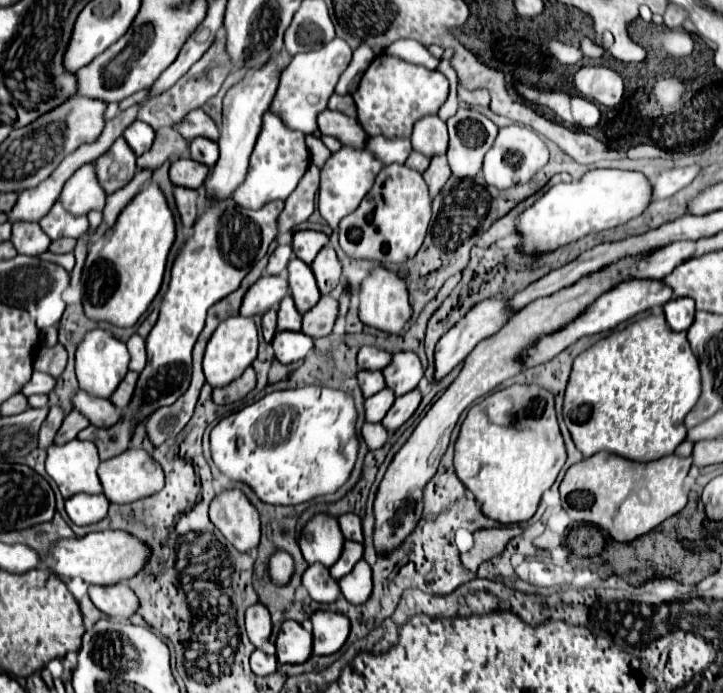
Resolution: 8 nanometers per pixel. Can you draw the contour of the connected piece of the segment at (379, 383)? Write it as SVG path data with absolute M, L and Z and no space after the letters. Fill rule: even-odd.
M359 370L359 386L365 394L365 398L381 392L385 388L385 378L379 370Z

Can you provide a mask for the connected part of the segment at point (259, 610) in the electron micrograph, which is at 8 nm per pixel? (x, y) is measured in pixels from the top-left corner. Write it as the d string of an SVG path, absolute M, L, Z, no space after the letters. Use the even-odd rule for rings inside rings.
M259 602L255 606L249 606L245 612L245 628L251 644L255 648L261 648L265 640L271 636L271 616Z

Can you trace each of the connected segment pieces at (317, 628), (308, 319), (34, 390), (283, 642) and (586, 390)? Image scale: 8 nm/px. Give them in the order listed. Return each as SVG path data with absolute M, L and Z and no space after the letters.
M315 612L313 624L313 654L329 656L335 654L349 636L349 618L337 612Z
M321 296L321 302L303 314L303 332L311 338L323 338L333 332L339 316L339 302L333 296Z
M33 370L31 380L23 386L21 392L23 392L25 396L31 396L31 394L47 394L47 392L53 390L53 386L55 386L55 378L53 378L53 376L45 374L45 372Z
M287 620L281 626L275 646L279 664L301 664L311 656L311 632L301 624Z
M663 312L651 314L633 322L621 332L593 344L585 354L573 362L573 372L565 390L563 418L573 436L575 446L585 458L605 450L637 462L659 460L673 454L675 448L687 438L685 416L701 396L699 362L687 342L687 332L669 330Z

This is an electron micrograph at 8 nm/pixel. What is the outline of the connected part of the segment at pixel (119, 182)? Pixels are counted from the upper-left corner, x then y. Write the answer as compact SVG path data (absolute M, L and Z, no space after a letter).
M119 138L109 154L97 158L97 178L101 178L101 186L107 194L113 194L115 190L129 184L129 180L135 174L135 154L129 148L129 144Z

